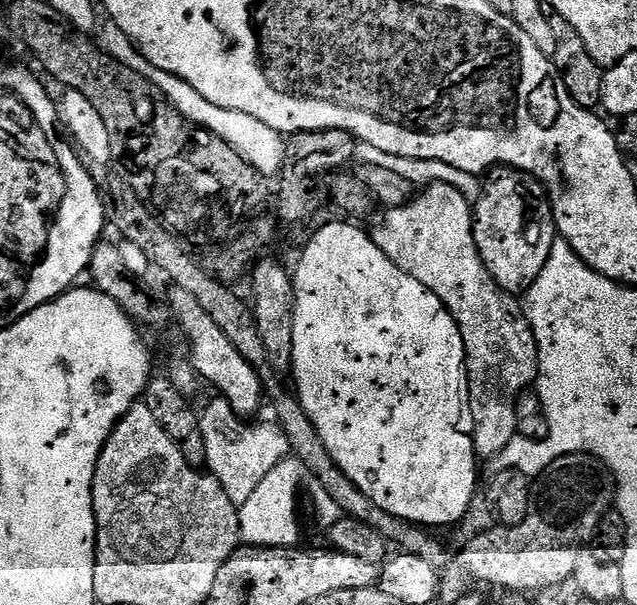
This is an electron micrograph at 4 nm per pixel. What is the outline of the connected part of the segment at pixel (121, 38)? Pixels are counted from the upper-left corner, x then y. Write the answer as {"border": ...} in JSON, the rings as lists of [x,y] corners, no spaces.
{"border":[[[103,22],[100,27],[101,31],[100,43],[107,53],[114,59],[119,59],[124,65],[136,69],[136,73],[140,73],[148,81],[152,81],[152,85],[156,85],[165,93],[171,105],[189,123],[193,123],[196,127],[202,127],[205,131],[211,131],[216,137],[220,137],[228,145],[232,145],[232,149],[236,149],[240,153],[240,157],[244,157],[244,161],[248,161],[248,165],[256,168],[263,177],[277,176],[281,172],[282,162],[286,156],[286,145],[282,132],[264,125],[264,121],[256,121],[256,117],[252,117],[248,113],[236,113],[232,109],[220,109],[220,105],[212,105],[212,101],[200,97],[200,93],[196,93],[196,89],[192,89],[192,85],[188,85],[180,77],[176,77],[172,73],[164,73],[164,69],[156,69],[156,65],[152,65],[152,61],[148,61],[139,53],[134,42],[115,23]]]}

